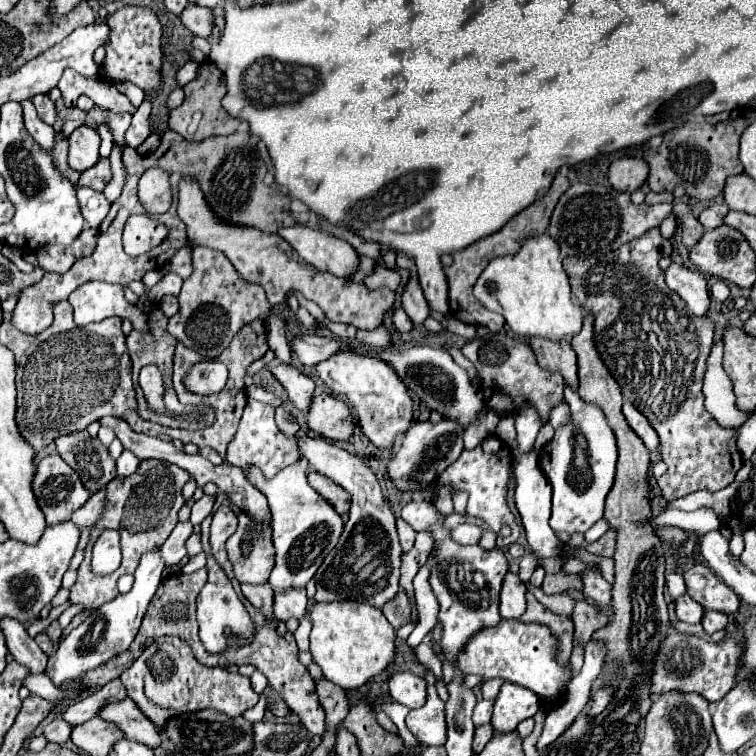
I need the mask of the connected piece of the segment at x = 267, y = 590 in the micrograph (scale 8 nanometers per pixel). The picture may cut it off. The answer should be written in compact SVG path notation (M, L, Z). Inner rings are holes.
M268 584L262 586L248 586L246 590L242 590L244 596L250 600L250 604L258 610L262 610L262 614L268 614L272 618L272 602L274 602L274 592Z

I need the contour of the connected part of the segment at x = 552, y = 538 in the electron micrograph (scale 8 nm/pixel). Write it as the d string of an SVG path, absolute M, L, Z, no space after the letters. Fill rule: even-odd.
M516 442L512 444L514 448L514 478L516 478L516 508L520 512L520 518L522 518L522 524L524 524L524 530L526 530L526 536L528 536L528 544L534 552L534 556L538 558L538 568L536 572L532 574L530 582L534 586L540 586L542 584L542 578L544 578L544 566L542 562L546 558L554 558L554 556L560 556L562 554L562 542L558 540L558 536L552 532L552 528L548 526L548 518L550 518L550 498L552 498L552 488L546 480L546 476L542 474L540 470L540 464L538 464L538 454L532 450L530 454L520 454L516 450Z

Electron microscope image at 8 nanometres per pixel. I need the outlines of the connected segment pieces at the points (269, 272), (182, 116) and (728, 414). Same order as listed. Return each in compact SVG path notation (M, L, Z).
M184 176L178 184L178 218L186 224L188 232L188 242L184 248L180 248L174 258L162 266L160 272L148 272L142 282L146 288L152 288L158 280L162 280L166 274L174 272L180 278L188 278L192 274L192 264L190 264L190 252L194 246L208 246L214 250L220 250L226 254L228 260L232 260L234 268L238 274L248 280L256 282L266 290L268 302L278 304L285 301L286 292L300 292L304 298L316 302L324 314L332 322L344 322L352 324L358 330L374 330L382 326L384 316L388 310L394 308L394 294L392 290L368 290L364 284L356 284L344 278L336 278L328 272L316 270L312 264L304 262L296 250L278 234L264 234L262 230L256 228L246 228L246 226L236 226L230 222L224 222L216 214L212 214L208 202L204 202L204 194L200 194L200 184L196 184L196 178Z
M204 62L200 66L200 74L194 82L184 86L186 98L182 102L182 106L178 106L176 110L170 112L170 128L174 132L178 132L180 136L184 136L186 140L204 140L208 136L220 136L220 134L234 134L236 128L240 126L240 120L230 118L220 100L226 94L226 86L224 86L224 76L220 70L216 70L216 66L212 62Z
M716 338L712 354L708 358L708 372L704 378L704 396L706 396L706 410L716 418L718 424L736 428L742 426L751 413L742 412L736 408L732 382L722 368L722 342Z

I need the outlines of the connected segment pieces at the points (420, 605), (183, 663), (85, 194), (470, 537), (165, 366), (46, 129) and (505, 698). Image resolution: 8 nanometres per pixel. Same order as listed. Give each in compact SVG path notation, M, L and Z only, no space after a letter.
M436 550L430 552L426 564L418 570L416 578L414 578L414 598L416 598L416 608L418 608L418 626L414 628L414 632L408 636L408 646L416 648L422 638L432 630L432 626L438 622L438 602L436 596L432 594L430 588L430 570L436 564Z
M164 636L152 642L152 646L148 646L142 656L120 674L120 680L126 686L128 696L158 728L162 728L172 716L202 708L240 716L246 708L252 708L258 702L258 694L252 690L248 676L240 676L238 672L232 674L220 666L210 668L200 664L194 658L192 648L178 636Z
M80 184L76 186L76 192L78 192L78 202L82 208L84 220L88 222L90 228L98 228L110 210L110 202L106 200L106 196L102 192L96 192L96 190L80 186Z
M460 524L452 530L452 540L460 542L460 544L478 542L478 538L480 538L480 528L474 524Z
M158 304L152 308L152 314L148 316L148 322L152 326L152 334L140 334L130 332L126 338L128 354L132 358L132 372L134 372L134 388L138 390L138 372L146 364L156 364L164 376L164 396L172 394L172 358L176 350L176 340L166 332L168 318L162 314Z
M24 100L20 102L22 104L22 112L24 112L24 124L26 124L26 130L30 132L30 136L44 148L44 150L52 150L52 142L54 142L54 128L40 122L38 114L36 114L36 108L32 104L32 100Z
M504 682L496 700L492 726L496 732L512 732L518 722L532 718L540 708L540 698L532 694L532 690L524 690L524 686L516 686L512 682Z

